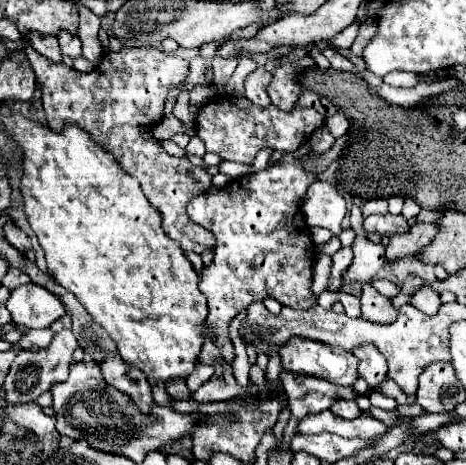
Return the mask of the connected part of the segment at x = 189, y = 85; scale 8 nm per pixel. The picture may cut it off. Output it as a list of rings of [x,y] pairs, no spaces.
[[[201,56],[193,58],[193,62],[191,62],[191,66],[189,66],[189,78],[185,78],[183,84],[175,86],[175,88],[171,90],[171,96],[175,98],[179,92],[183,92],[183,90],[193,90],[197,84],[205,82],[205,72],[207,72],[207,62],[205,62]]]

